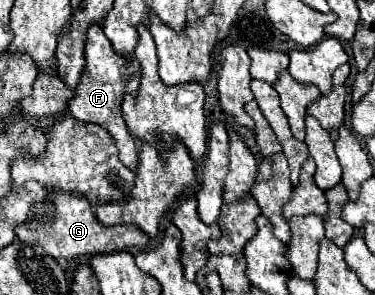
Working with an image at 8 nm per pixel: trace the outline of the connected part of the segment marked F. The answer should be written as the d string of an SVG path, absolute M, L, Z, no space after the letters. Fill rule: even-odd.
M90 23L88 31L86 31L86 45L84 45L84 71L80 77L80 83L74 91L74 97L68 101L66 111L80 119L80 121L90 121L90 123L98 123L108 127L110 135L116 139L116 145L120 149L120 161L136 171L138 167L138 147L136 141L132 139L132 135L128 133L128 127L124 123L122 117L122 97L124 93L136 93L138 91L138 59L132 55L128 59L124 59L124 55L118 55L114 51L114 47L108 43L108 39L104 39L102 27L98 23Z

